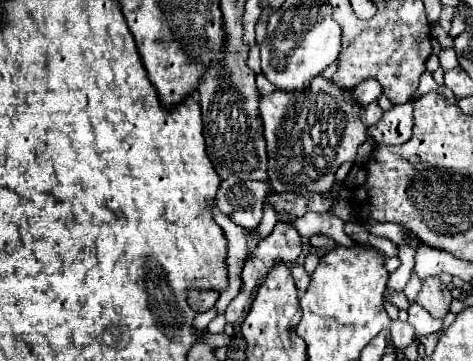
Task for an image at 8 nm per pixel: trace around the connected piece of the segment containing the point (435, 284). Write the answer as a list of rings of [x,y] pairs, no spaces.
[[[429,276],[423,282],[423,288],[419,290],[419,294],[415,298],[415,302],[421,304],[435,318],[443,318],[449,312],[451,300],[453,300],[453,296],[451,296],[449,288],[437,276]]]

